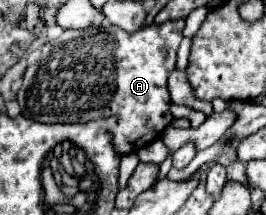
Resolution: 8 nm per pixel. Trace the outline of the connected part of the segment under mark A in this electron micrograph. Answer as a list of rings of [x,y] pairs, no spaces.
[[[170,20],[162,26],[152,24],[132,34],[112,24],[62,32],[58,40],[52,40],[42,46],[40,60],[24,72],[22,86],[16,94],[22,116],[36,122],[46,122],[46,124],[56,124],[56,122],[76,124],[76,122],[116,116],[118,122],[116,122],[114,140],[112,140],[114,150],[120,156],[138,152],[140,148],[160,138],[164,126],[172,122],[172,114],[168,108],[168,102],[170,102],[168,76],[176,66],[176,52],[182,42],[184,24],[186,24],[184,20]]]

